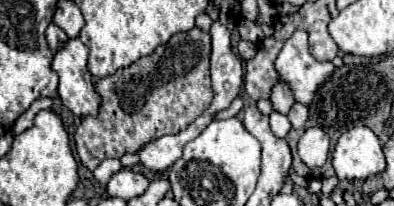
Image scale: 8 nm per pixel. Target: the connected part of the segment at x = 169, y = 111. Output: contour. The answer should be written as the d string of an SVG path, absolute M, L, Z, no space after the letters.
M192 28L188 32L174 34L166 44L158 46L150 56L140 58L128 68L118 70L112 76L106 76L96 82L96 92L102 96L102 106L98 116L86 116L76 128L74 142L76 152L82 164L88 170L96 170L96 166L106 158L122 158L126 152L136 152L150 140L156 140L164 134L178 134L186 126L190 126L212 102L212 82L210 82L210 34L200 28Z

